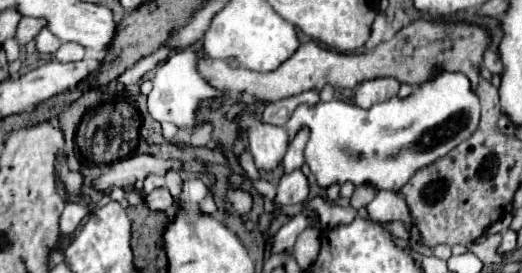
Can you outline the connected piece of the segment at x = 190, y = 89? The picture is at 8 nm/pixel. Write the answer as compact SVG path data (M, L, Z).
M184 49L184 51L172 53L164 63L158 65L156 77L152 79L154 87L148 95L148 111L156 121L174 123L180 131L182 129L192 129L196 125L196 115L198 115L200 101L218 95L218 91L212 89L200 77L200 73L196 69L196 61L198 61L198 53Z

